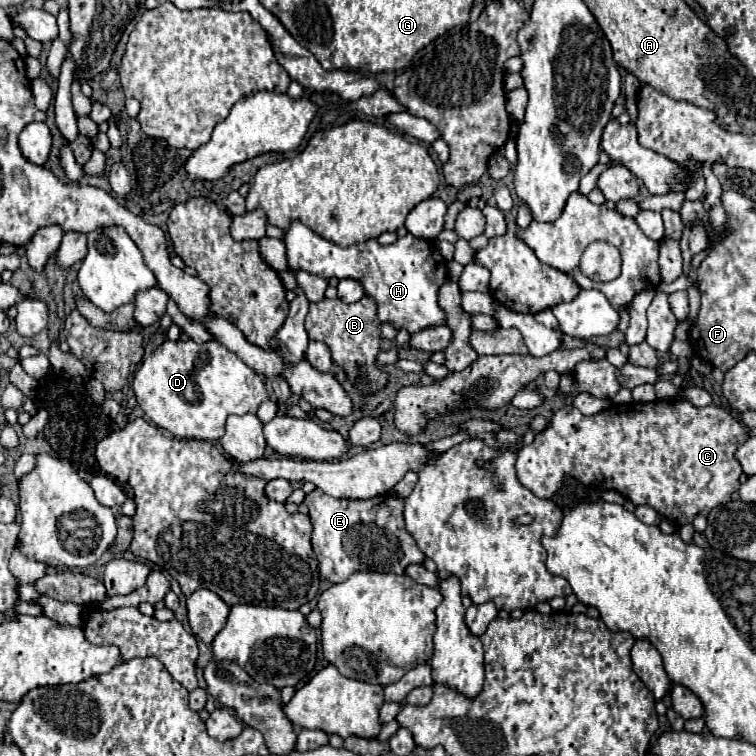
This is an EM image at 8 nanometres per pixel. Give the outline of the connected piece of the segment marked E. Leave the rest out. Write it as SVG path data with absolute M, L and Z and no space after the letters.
M319 489L305 495L313 523L313 551L319 561L319 573L331 583L341 583L355 571L379 571L403 575L407 565L423 563L425 553L417 547L403 523L403 497L377 495L365 501L335 499Z

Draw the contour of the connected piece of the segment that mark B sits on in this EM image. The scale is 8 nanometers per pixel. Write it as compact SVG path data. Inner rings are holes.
M363 297L351 305L343 303L341 299L323 299L319 303L311 303L305 319L305 329L309 333L309 339L329 345L333 361L349 375L357 389L373 393L385 387L387 375L375 365L381 343L381 321L377 319L377 305L371 297Z

